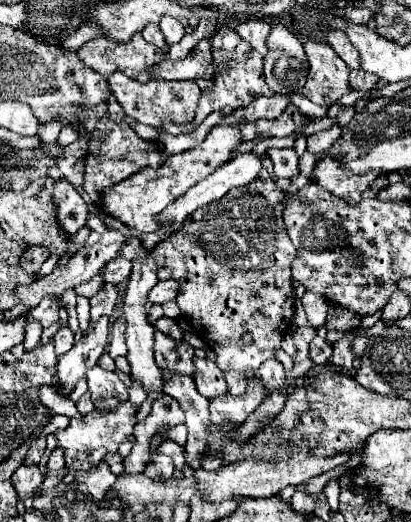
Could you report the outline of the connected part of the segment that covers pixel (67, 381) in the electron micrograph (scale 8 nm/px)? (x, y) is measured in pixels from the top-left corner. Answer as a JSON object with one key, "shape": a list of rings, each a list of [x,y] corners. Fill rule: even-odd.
{"shape":[[[99,318],[97,322],[89,322],[89,334],[81,342],[77,342],[67,354],[59,356],[57,362],[57,394],[67,396],[75,388],[79,378],[85,378],[87,368],[97,364],[99,356],[105,352],[109,336],[109,318]]]}

